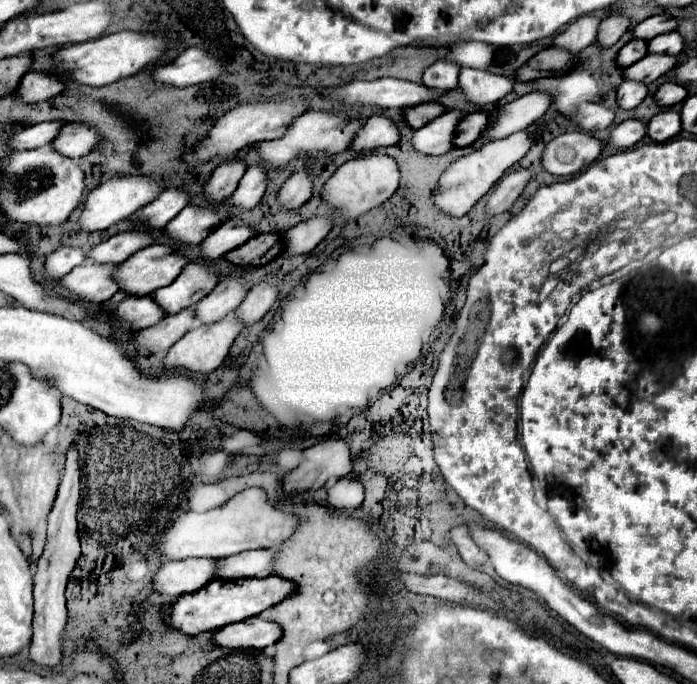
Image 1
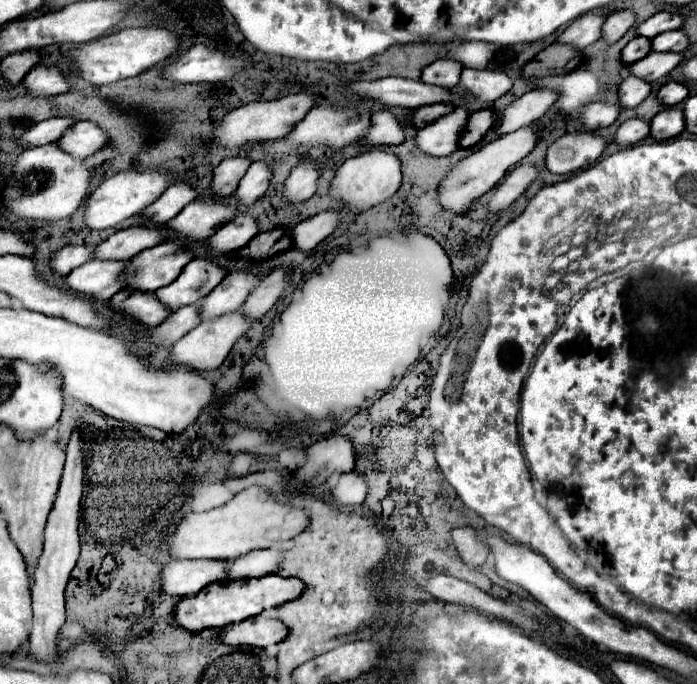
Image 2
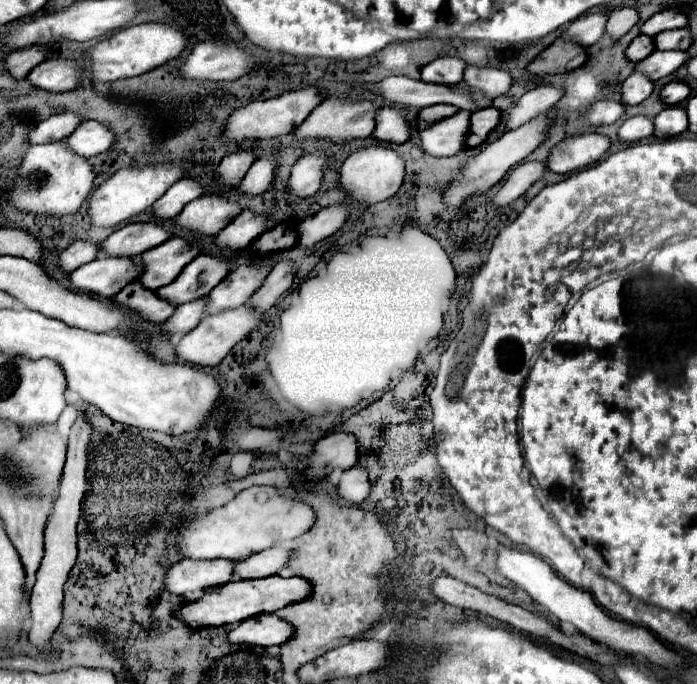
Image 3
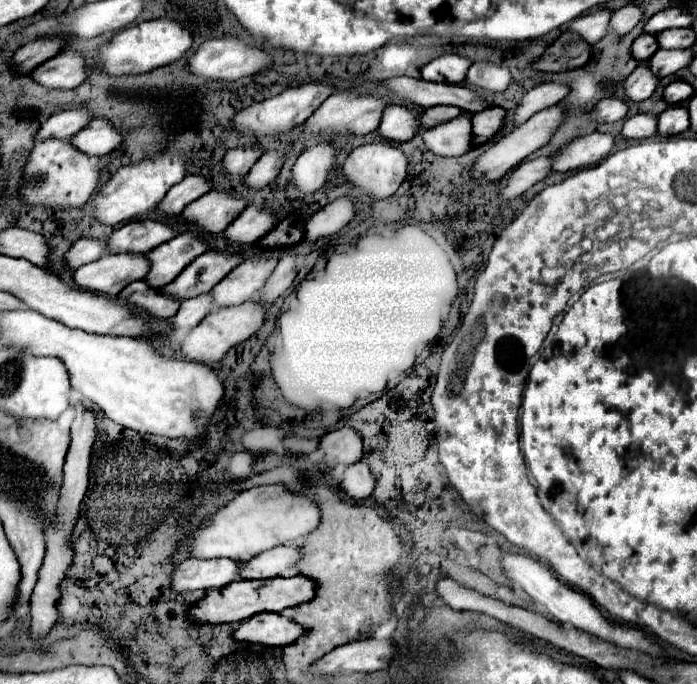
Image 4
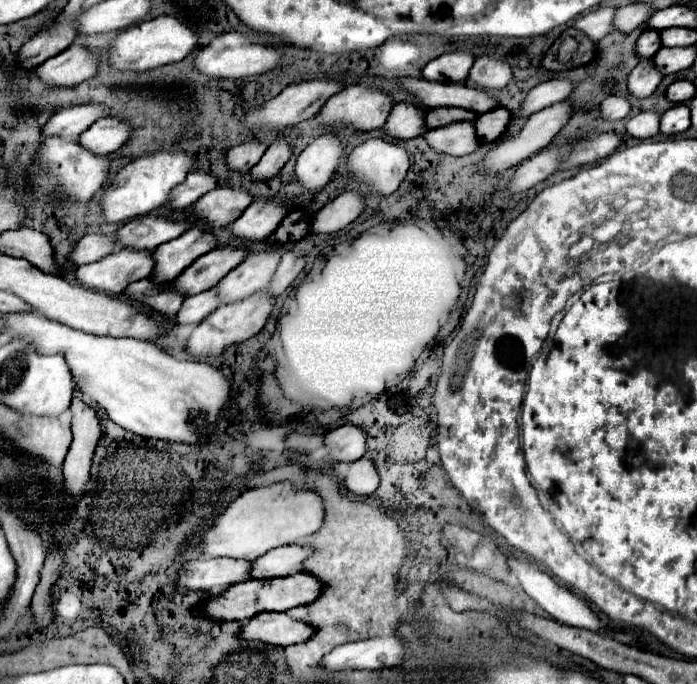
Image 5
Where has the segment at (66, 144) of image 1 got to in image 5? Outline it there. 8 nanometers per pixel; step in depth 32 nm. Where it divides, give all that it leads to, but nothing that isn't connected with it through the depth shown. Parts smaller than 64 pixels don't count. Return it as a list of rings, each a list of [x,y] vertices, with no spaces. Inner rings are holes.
[[[108,116],[104,120],[94,122],[86,132],[80,134],[80,144],[92,150],[94,154],[116,152],[124,146],[134,134],[134,126],[128,120]]]

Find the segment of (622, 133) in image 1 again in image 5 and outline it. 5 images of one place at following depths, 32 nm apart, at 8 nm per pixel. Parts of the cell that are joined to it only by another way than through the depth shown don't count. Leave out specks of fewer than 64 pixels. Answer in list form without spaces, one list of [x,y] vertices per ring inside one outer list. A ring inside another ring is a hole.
[[[648,110],[648,112],[640,112],[638,116],[630,118],[628,124],[626,124],[626,132],[632,136],[632,138],[652,138],[660,132],[660,114],[654,112],[654,110]]]

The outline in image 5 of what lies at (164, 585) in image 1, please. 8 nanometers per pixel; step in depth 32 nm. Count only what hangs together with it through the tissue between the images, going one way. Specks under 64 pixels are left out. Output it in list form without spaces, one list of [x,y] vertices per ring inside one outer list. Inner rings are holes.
[[[198,558],[184,564],[178,584],[190,590],[220,590],[244,582],[252,572],[252,562],[232,558]]]

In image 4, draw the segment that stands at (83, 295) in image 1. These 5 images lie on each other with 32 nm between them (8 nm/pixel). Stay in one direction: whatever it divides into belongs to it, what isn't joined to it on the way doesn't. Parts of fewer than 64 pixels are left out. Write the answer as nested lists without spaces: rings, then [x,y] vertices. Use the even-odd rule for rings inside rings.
[[[118,252],[106,254],[96,262],[84,264],[74,272],[74,282],[80,288],[100,292],[106,296],[118,296],[130,282],[142,280],[148,274],[150,260],[146,254]]]

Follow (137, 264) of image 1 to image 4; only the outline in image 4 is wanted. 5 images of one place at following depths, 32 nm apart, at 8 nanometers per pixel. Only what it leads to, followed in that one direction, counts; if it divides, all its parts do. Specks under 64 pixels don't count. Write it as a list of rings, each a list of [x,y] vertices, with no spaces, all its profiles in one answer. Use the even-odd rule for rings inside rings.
[[[196,230],[182,232],[180,236],[160,244],[158,248],[146,254],[148,260],[152,262],[152,268],[144,280],[152,288],[162,288],[170,284],[194,258],[208,250],[210,250],[208,236],[200,236],[200,232]]]

